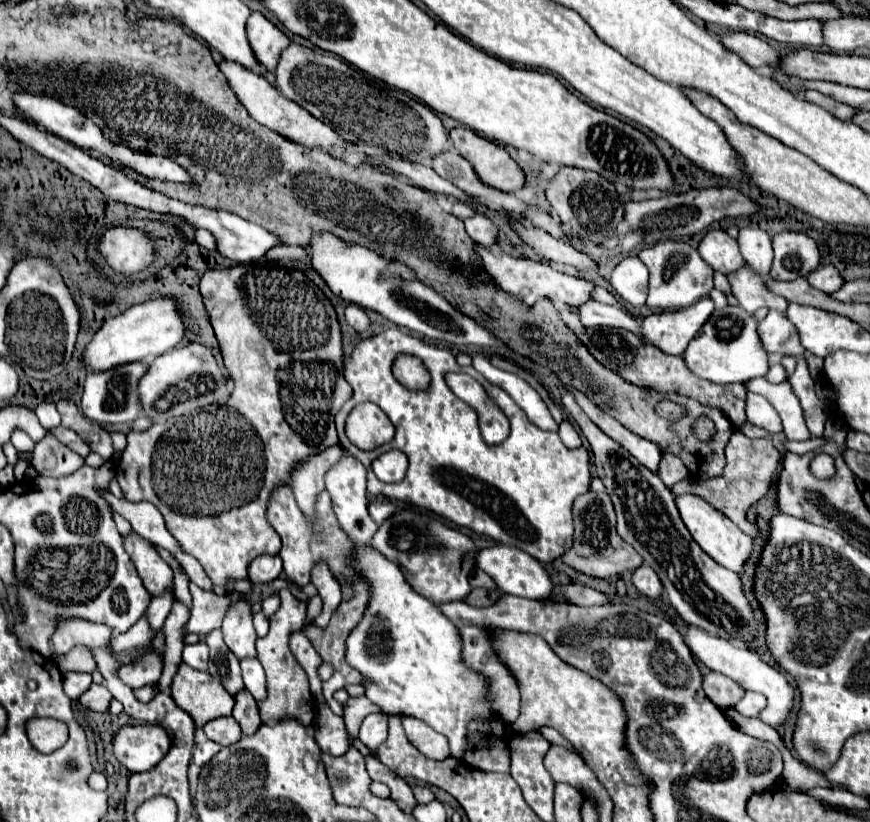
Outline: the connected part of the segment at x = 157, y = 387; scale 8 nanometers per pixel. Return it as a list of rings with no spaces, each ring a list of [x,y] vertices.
[[[191,343],[153,359],[147,373],[139,379],[139,403],[143,415],[153,423],[169,421],[169,417],[179,417],[191,409],[215,403],[225,393],[225,385],[227,377],[217,367],[211,351],[207,351],[203,345]]]

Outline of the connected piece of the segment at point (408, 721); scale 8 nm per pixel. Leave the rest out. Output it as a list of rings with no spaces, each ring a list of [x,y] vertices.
[[[409,716],[402,717],[403,729],[409,743],[419,749],[427,759],[447,759],[449,757],[449,741],[444,735],[437,733],[423,721]]]

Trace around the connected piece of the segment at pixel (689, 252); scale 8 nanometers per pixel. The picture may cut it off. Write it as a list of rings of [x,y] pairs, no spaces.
[[[663,241],[639,253],[639,259],[649,267],[649,297],[647,305],[655,309],[683,309],[709,295],[713,289],[713,269],[701,259],[699,251],[689,243]]]

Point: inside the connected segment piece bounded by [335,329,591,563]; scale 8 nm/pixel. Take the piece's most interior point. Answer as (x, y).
(520, 492)

